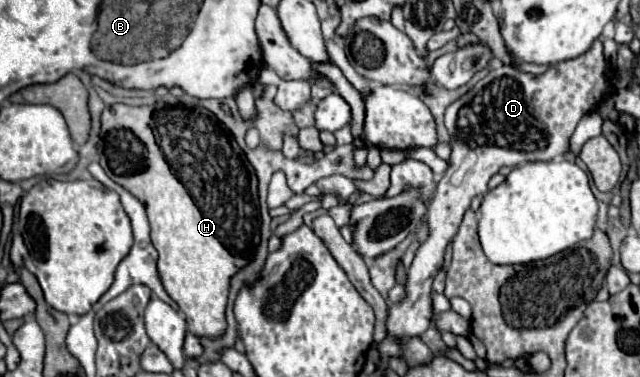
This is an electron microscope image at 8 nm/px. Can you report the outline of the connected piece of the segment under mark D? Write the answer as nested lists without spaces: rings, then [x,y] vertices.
[[[600,40],[592,48],[566,62],[548,66],[544,74],[518,72],[512,66],[494,66],[486,78],[478,80],[472,90],[452,102],[446,110],[444,124],[450,134],[450,166],[442,174],[436,194],[428,204],[426,222],[428,238],[416,250],[412,266],[406,276],[406,298],[390,306],[388,338],[378,346],[382,358],[402,356],[400,342],[412,336],[420,336],[432,324],[432,280],[442,270],[444,252],[470,202],[478,194],[488,192],[488,180],[502,166],[518,166],[532,160],[552,160],[570,152],[570,138],[580,118],[598,108],[600,100],[614,92],[614,74],[608,68],[604,46]]]

